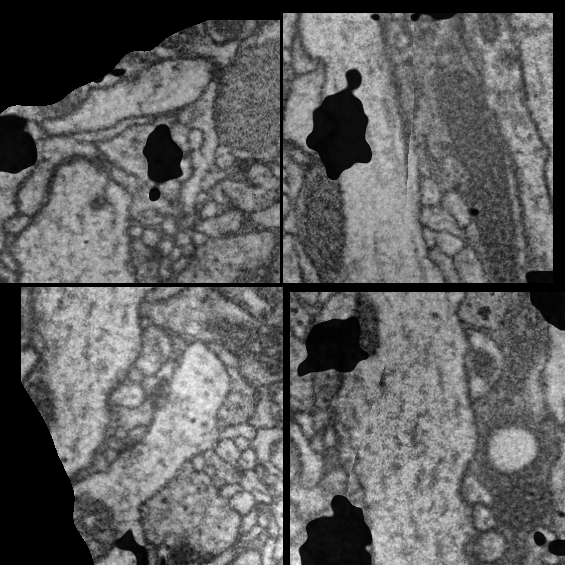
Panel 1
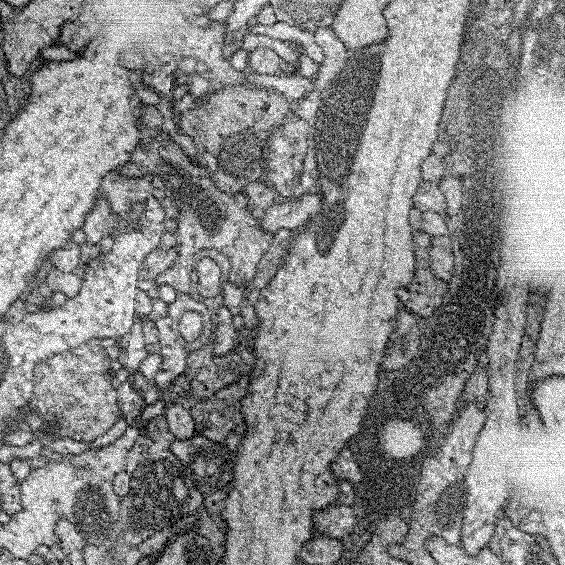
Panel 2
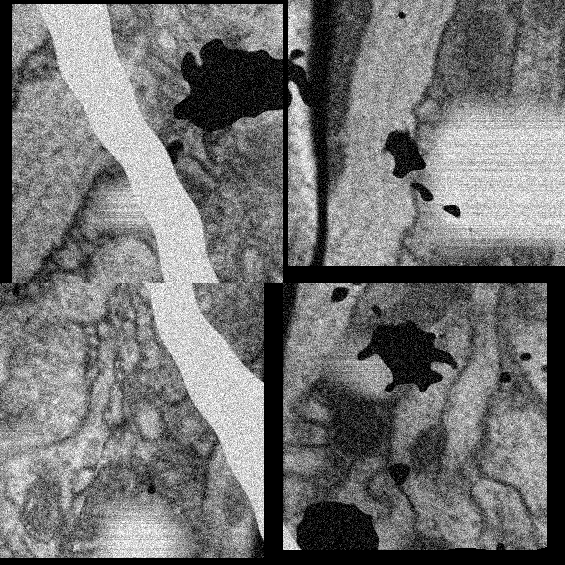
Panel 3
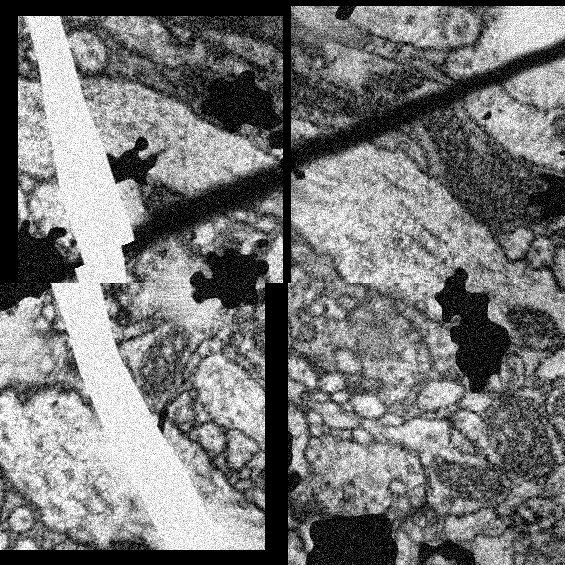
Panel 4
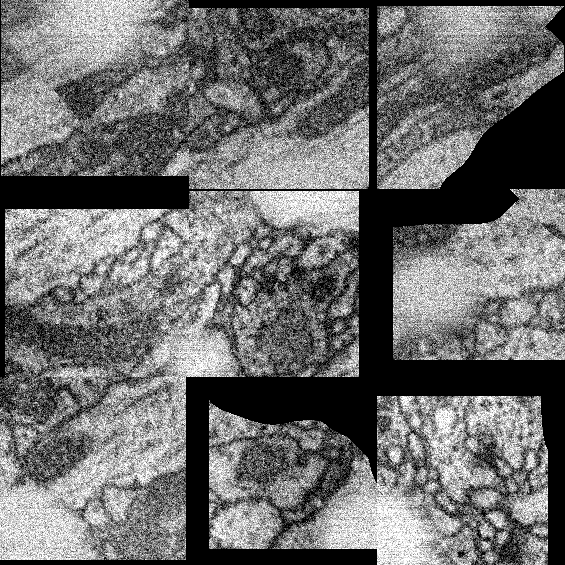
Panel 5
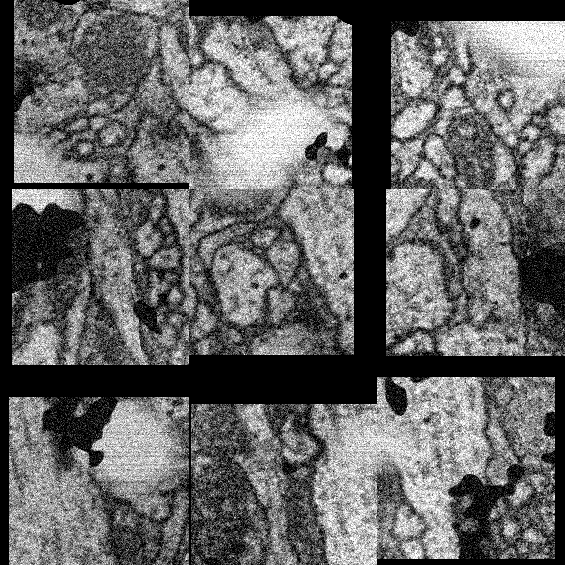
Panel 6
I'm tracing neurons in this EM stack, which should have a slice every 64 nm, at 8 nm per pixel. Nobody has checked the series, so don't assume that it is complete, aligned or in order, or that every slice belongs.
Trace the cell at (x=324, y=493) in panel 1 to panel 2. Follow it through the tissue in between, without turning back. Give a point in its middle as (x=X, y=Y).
(x=207, y=374)

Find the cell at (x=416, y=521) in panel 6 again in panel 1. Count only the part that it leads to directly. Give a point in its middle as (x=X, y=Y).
(x=474, y=491)

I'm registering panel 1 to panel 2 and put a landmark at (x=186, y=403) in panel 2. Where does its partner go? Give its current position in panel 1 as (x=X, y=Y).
(x=295, y=537)

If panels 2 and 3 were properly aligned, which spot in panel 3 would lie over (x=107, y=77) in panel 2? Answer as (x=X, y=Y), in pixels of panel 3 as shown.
(x=141, y=59)

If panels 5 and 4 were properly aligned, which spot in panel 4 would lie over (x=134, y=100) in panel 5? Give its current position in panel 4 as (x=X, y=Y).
(x=158, y=43)

